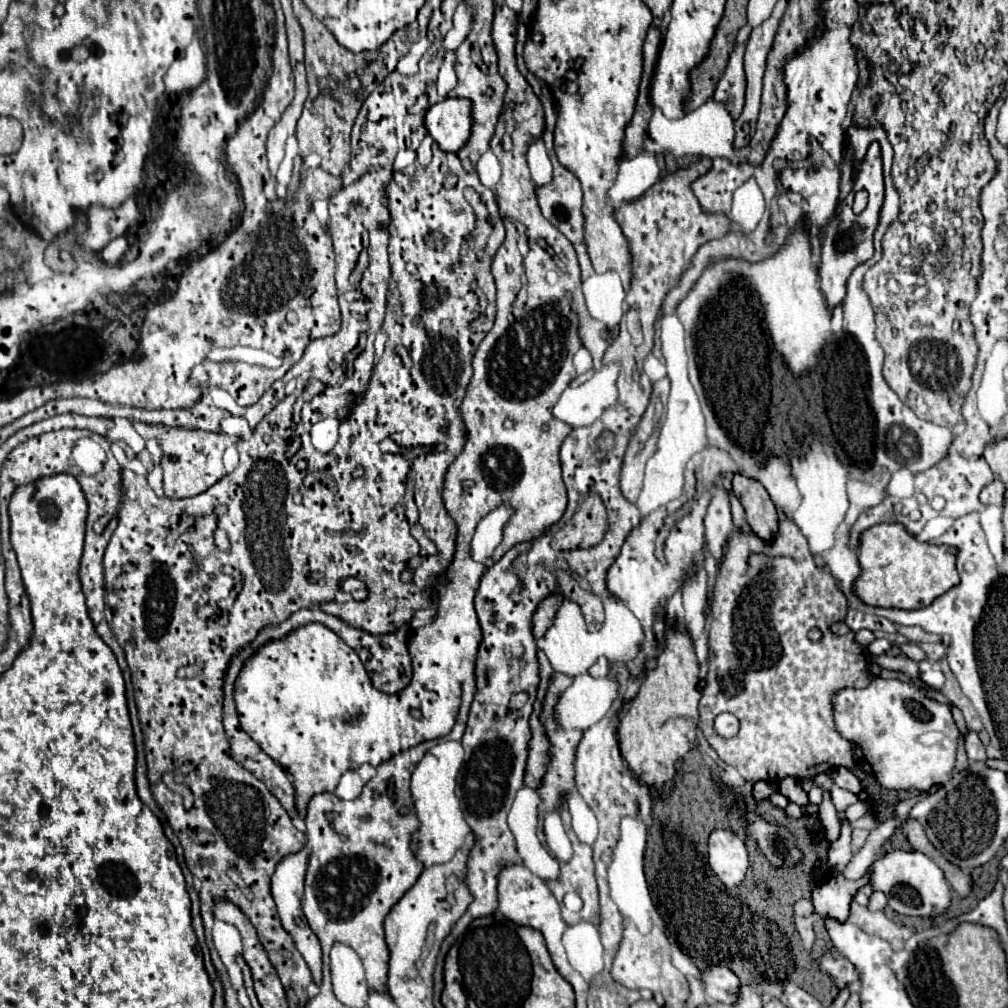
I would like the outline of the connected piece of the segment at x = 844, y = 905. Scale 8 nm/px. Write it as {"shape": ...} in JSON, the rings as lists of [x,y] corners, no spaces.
{"shape":[[[833,873],[825,883],[817,885],[813,890],[815,911],[823,917],[845,923],[845,919],[849,917],[849,905],[853,895],[867,881],[869,881],[867,875],[855,883],[855,881],[847,881],[841,873]]]}

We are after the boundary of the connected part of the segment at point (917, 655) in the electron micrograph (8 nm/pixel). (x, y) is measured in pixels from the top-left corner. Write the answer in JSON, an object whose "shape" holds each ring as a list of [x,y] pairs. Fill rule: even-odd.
{"shape":[[[905,643],[905,645],[899,645],[899,649],[901,649],[907,657],[911,657],[911,659],[915,659],[915,661],[923,661],[923,659],[927,659],[925,651],[923,651],[919,645],[915,645],[915,643]]]}

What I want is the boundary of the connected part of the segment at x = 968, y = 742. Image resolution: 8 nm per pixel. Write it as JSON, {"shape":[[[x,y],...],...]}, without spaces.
{"shape":[[[969,731],[967,739],[965,739],[965,747],[967,747],[967,755],[969,755],[971,761],[987,761],[985,745],[979,741],[975,731]]]}

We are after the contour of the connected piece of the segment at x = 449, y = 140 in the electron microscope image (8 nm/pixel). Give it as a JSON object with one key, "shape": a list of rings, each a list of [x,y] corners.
{"shape":[[[447,97],[435,103],[425,115],[425,125],[443,151],[459,151],[467,143],[473,127],[471,101]]]}

